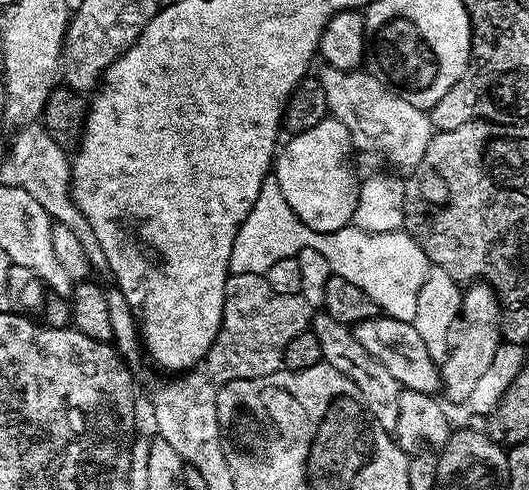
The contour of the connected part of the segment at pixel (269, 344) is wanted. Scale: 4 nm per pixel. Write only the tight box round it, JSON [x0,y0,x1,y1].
[203,274,311,384]

